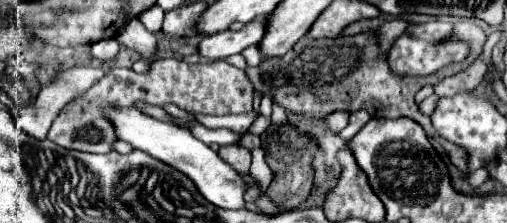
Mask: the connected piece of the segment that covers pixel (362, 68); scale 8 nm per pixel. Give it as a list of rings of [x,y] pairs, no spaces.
[[[462,19],[454,25],[454,33],[458,37],[466,39],[472,43],[472,53],[468,55],[472,61],[470,63],[460,63],[460,65],[450,65],[448,69],[442,69],[440,73],[432,77],[396,77],[390,73],[388,63],[386,63],[386,53],[382,53],[376,45],[376,37],[372,33],[360,33],[352,37],[338,37],[338,39],[310,39],[302,37],[282,59],[270,57],[262,61],[258,67],[246,67],[246,75],[252,81],[254,89],[266,93],[270,91],[274,101],[282,105],[284,109],[292,113],[302,113],[308,117],[326,117],[334,111],[358,111],[366,109],[372,117],[376,119],[398,119],[398,117],[408,117],[420,123],[428,137],[436,139],[443,148],[453,158],[453,164],[461,171],[467,170],[467,152],[446,139],[442,138],[436,129],[432,127],[432,121],[428,115],[422,115],[422,111],[414,103],[414,95],[424,87],[424,85],[436,85],[444,77],[456,75],[464,69],[468,69],[476,57],[482,55],[484,43],[486,43],[486,33],[474,25],[468,19]]]

